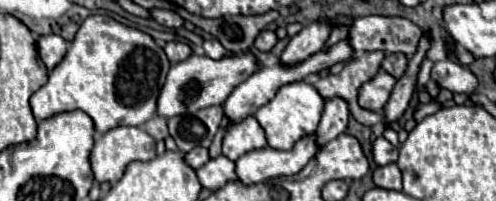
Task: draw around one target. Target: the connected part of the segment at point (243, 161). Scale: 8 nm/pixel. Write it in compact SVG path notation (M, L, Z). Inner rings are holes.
M317 135L301 137L293 149L277 151L271 147L253 149L235 161L237 165L237 179L245 185L259 183L273 177L289 177L299 173L319 151Z

